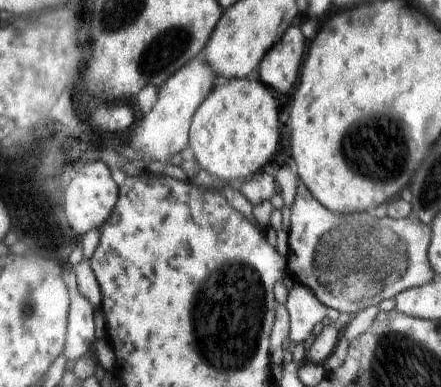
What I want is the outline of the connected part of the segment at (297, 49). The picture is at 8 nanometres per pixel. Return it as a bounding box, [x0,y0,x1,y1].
[258,26,306,94]

